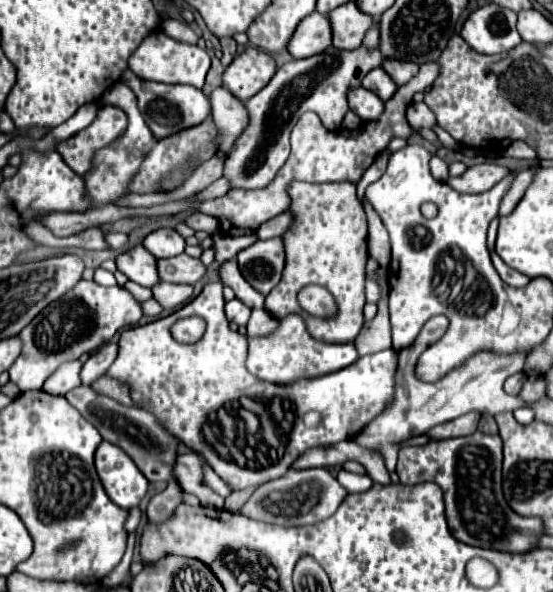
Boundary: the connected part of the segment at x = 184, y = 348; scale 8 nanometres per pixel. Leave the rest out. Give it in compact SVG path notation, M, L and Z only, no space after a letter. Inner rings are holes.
M209 282L203 286L201 294L181 310L145 326L123 330L119 340L119 356L109 366L107 376L125 382L129 386L131 400L143 410L151 412L171 436L207 460L217 476L227 482L233 491L264 484L285 475L287 466L291 466L309 448L341 442L351 434L355 436L391 402L395 384L393 376L397 370L397 356L388 358L388 355L394 355L392 348L361 357L353 366L347 366L347 370L339 370L313 380L297 380L295 384L287 386L255 378L245 367L247 336L229 330L223 304L223 284ZM189 316L199 316L205 320L205 334L195 344L179 344L171 336L171 326L177 320Z

